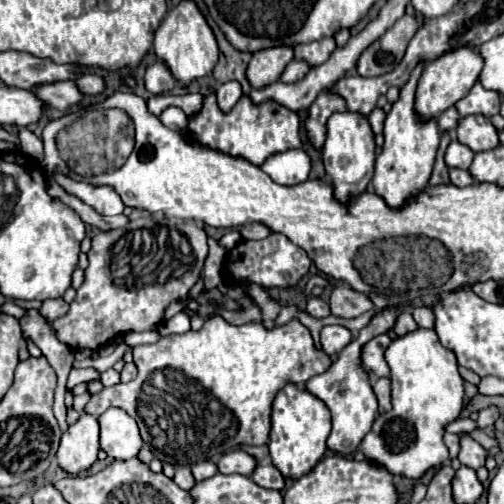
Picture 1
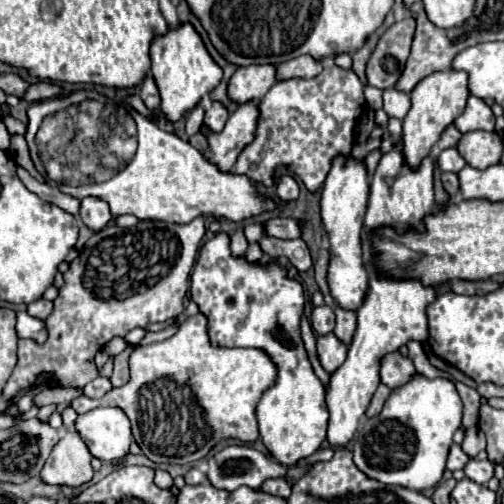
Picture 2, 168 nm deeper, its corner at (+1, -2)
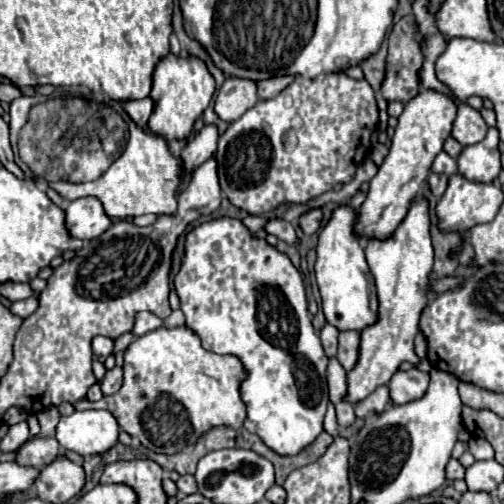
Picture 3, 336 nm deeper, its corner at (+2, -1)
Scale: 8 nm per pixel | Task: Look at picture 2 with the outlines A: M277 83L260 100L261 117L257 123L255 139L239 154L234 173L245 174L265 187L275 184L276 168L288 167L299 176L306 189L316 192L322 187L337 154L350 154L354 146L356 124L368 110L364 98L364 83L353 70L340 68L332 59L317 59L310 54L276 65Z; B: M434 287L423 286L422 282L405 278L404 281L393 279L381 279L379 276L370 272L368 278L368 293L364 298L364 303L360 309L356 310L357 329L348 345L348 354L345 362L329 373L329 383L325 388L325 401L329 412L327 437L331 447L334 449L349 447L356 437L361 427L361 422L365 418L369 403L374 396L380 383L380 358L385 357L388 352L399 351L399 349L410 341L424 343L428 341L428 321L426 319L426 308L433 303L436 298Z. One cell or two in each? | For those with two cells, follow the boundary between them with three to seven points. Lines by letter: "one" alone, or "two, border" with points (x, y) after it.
A: two, border (325, 60), (322, 69), (313, 77), (288, 77), (278, 81)
B: one

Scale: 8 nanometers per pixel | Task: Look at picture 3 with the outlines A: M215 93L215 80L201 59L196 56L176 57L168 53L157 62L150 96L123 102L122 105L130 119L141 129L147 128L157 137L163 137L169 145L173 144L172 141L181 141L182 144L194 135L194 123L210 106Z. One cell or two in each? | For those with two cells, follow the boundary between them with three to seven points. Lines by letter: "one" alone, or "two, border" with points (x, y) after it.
A: two, border (149, 96), (152, 108), (147, 119), (147, 127)

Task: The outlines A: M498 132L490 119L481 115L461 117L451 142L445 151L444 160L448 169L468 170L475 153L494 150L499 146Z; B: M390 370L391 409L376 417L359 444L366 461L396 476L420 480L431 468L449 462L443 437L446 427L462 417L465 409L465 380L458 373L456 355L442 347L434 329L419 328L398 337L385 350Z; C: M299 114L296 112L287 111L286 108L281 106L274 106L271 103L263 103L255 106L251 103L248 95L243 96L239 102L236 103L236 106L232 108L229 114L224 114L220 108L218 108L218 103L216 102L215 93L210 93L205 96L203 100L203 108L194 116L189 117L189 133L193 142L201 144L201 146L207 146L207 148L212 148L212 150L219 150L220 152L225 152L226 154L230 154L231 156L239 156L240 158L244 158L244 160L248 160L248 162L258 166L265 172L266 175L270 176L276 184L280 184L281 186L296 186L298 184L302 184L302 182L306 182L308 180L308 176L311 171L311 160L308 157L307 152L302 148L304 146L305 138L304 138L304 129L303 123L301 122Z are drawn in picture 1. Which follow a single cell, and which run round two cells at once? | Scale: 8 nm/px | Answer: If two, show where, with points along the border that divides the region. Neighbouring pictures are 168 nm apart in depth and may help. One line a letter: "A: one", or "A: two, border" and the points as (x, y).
A: two, border (454, 134), (461, 143), (475, 152)
B: one
C: two, border (301, 148), (287, 149), (274, 153), (258, 166)

